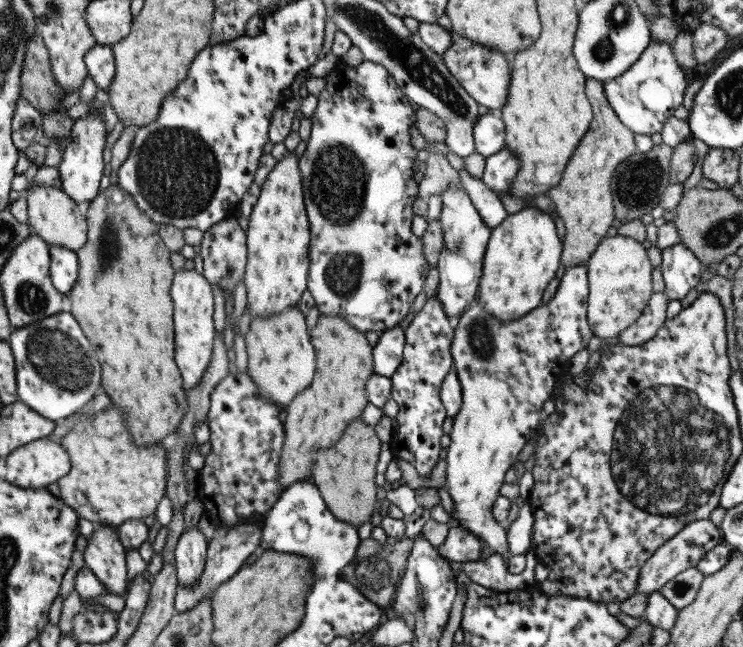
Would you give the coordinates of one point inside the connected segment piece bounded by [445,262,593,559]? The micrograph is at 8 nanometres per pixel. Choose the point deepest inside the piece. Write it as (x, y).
(508, 371)

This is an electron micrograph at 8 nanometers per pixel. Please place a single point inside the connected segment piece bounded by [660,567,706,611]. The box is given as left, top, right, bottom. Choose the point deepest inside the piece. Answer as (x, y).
(680, 591)

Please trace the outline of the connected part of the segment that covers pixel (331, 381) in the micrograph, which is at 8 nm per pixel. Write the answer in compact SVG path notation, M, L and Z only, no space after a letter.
M320 314L316 326L310 332L310 342L316 354L316 373L312 384L298 392L292 403L283 409L283 427L285 428L285 441L281 450L280 463L278 463L278 477L281 489L287 489L291 484L306 480L312 468L314 452L320 449L333 447L346 431L347 426L360 417L368 404L366 398L366 381L373 374L373 347L370 346L365 334L360 334L358 329L352 328L342 317L331 317Z

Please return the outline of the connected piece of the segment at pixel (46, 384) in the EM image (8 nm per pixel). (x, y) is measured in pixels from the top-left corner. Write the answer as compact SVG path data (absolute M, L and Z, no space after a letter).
M70 312L58 314L39 320L36 323L15 329L8 338L16 364L17 394L19 401L48 420L65 419L81 411L100 388L100 364L96 360L92 344L86 340L80 324Z

